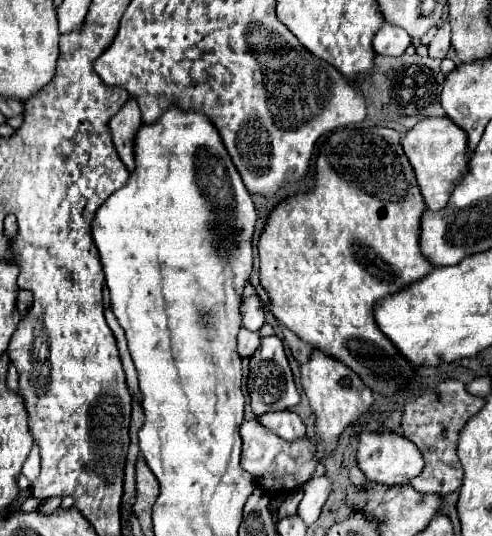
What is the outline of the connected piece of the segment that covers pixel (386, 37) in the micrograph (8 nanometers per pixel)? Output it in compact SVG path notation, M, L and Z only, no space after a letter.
M383 24L383 26L377 30L375 38L373 38L373 50L375 50L377 54L393 56L393 58L405 54L405 50L407 50L409 44L411 44L409 34L407 34L405 30L401 30L401 28L389 26L389 24Z

